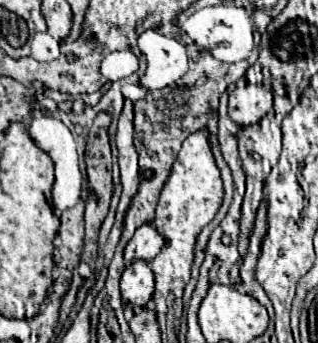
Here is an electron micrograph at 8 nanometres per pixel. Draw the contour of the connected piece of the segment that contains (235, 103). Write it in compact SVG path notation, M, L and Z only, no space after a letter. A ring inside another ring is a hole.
M245 77L236 82L236 87L229 93L229 117L239 123L241 127L257 123L261 117L267 115L267 111L273 109L272 92L264 85L249 85L246 83Z

